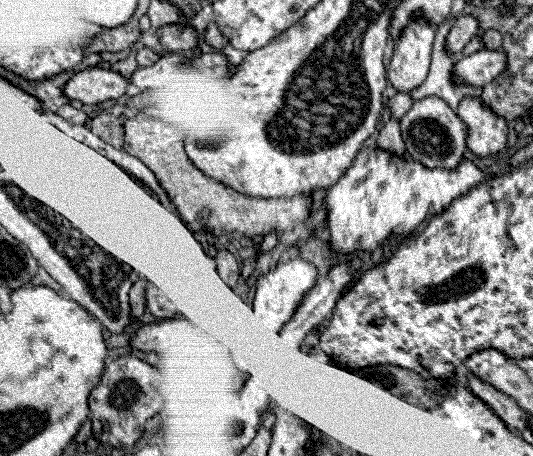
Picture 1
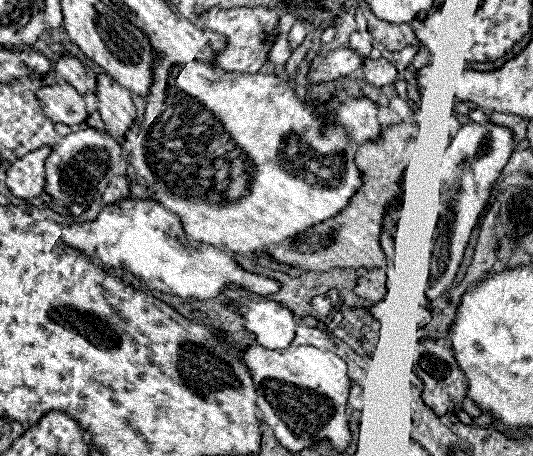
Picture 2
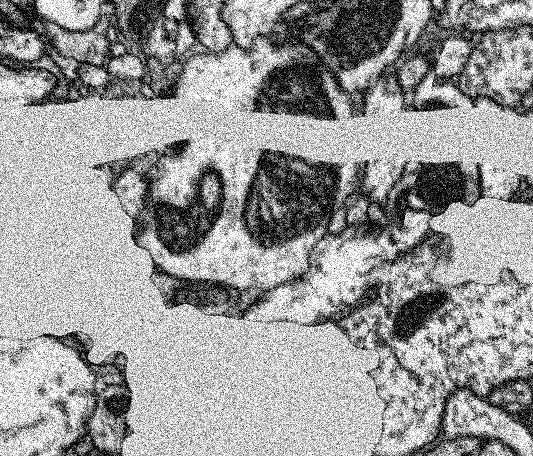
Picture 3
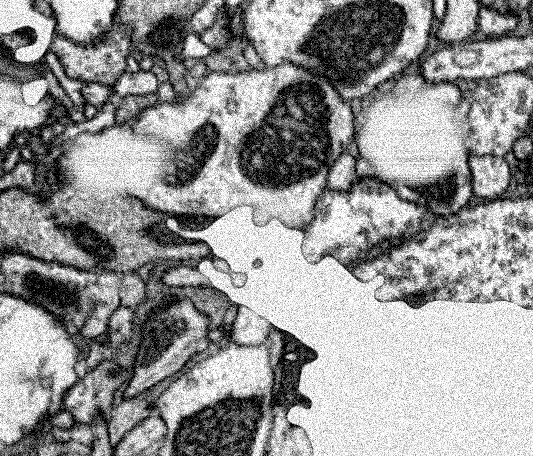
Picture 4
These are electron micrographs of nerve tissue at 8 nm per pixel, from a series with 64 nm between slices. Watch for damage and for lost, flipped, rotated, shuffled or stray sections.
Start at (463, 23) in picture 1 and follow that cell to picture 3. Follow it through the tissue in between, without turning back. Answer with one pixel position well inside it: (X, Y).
(412, 72)

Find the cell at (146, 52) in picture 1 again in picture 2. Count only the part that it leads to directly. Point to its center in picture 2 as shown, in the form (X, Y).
(361, 42)

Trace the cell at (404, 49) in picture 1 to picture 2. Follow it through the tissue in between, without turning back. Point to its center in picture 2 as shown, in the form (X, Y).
(116, 106)

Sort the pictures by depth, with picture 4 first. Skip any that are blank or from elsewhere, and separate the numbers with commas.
4, 3, 2, 1

